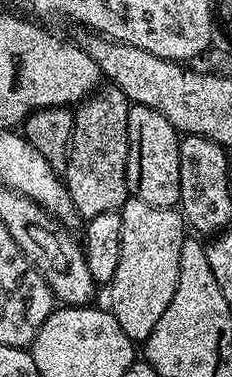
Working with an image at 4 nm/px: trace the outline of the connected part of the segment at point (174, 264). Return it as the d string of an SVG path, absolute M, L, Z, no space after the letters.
M129 198L119 212L121 218L121 258L117 258L117 274L109 285L109 311L117 318L121 330L133 341L145 342L153 334L161 314L173 302L181 266L181 246L185 239L182 211L175 208L149 206L149 202Z

